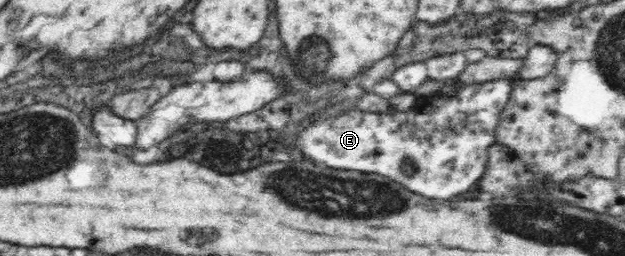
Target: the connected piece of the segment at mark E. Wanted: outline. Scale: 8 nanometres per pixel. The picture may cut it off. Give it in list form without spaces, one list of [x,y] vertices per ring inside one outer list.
[[[506,78],[475,82],[461,88],[451,98],[433,98],[425,106],[415,106],[413,110],[380,113],[361,111],[351,107],[347,113],[323,119],[317,126],[305,130],[305,154],[311,161],[323,163],[339,170],[357,170],[362,173],[375,173],[403,184],[405,188],[423,194],[433,200],[460,198],[472,194],[474,182],[481,176],[486,165],[486,148],[494,140],[494,127],[497,126],[498,112],[504,107],[510,91]]]

